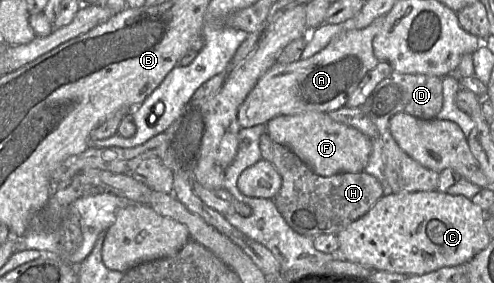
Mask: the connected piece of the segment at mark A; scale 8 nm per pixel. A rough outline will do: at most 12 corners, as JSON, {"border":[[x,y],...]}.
{"border":[[384,16],[312,57],[274,64],[237,112],[241,128],[333,112],[378,59]]}

